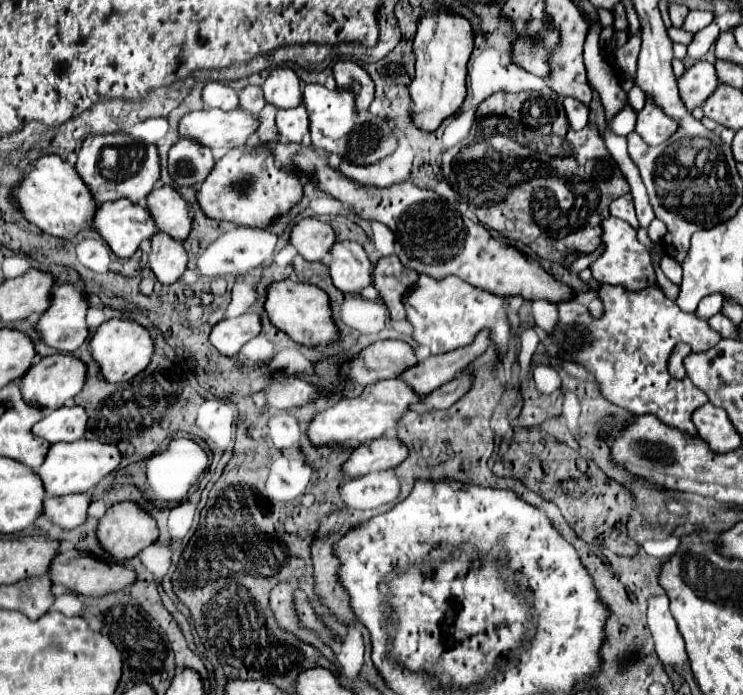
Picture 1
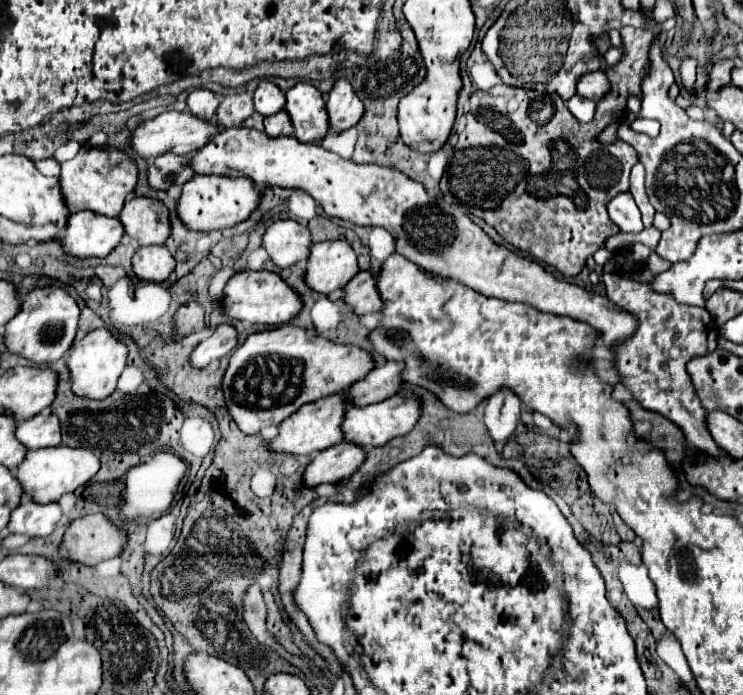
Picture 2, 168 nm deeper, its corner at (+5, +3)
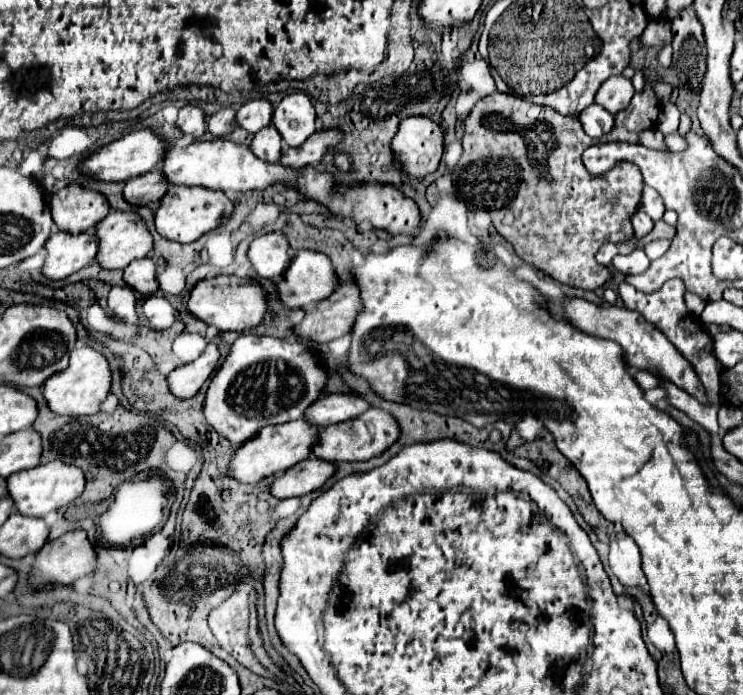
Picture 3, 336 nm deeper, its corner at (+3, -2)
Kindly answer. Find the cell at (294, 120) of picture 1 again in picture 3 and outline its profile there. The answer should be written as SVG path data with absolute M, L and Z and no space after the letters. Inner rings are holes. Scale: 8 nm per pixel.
M268 125L262 131L258 131L250 143L250 149L254 151L256 157L264 161L278 161L282 155L282 139L276 127Z

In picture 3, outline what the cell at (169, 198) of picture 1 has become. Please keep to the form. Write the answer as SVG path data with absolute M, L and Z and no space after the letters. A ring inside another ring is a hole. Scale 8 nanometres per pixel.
M112 211L96 227L98 255L96 261L104 269L124 269L132 261L152 253L154 239L146 227L146 221L136 211Z

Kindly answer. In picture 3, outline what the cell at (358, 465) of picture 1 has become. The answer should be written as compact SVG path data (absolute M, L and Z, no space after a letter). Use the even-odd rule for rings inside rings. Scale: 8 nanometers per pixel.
M308 457L306 461L290 467L272 483L272 495L278 499L286 499L318 491L336 473L336 467L338 465L334 463L324 463L324 459Z

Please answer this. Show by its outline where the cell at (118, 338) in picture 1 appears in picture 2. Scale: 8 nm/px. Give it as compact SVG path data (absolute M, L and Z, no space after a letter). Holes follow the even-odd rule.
M106 328L88 332L84 336L84 340L74 344L74 352L66 358L72 392L82 398L88 398L88 400L108 398L116 388L118 376L126 368L126 356L128 356L128 348L120 340L116 340Z

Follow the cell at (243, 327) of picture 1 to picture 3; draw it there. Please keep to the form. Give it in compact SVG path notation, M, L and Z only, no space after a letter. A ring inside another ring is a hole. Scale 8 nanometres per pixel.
M208 343L208 347L204 349L204 353L182 367L176 367L170 375L168 375L168 383L170 389L176 397L180 399L188 399L192 395L198 393L198 389L208 381L208 377L214 373L216 365L220 359L220 351L216 343Z

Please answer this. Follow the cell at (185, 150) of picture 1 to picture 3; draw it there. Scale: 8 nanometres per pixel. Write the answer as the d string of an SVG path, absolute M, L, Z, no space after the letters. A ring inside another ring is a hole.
M150 171L140 177L132 177L126 181L124 187L124 199L132 205L148 205L158 203L162 195L166 195L168 185L164 183L160 171Z

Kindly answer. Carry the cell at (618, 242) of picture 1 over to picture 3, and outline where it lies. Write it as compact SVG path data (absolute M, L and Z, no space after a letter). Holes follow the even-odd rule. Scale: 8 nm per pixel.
M666 239L652 241L652 243L646 245L646 255L648 255L650 259L658 259L658 257L662 257L662 255L666 253L668 247L670 247L670 241L666 241Z

